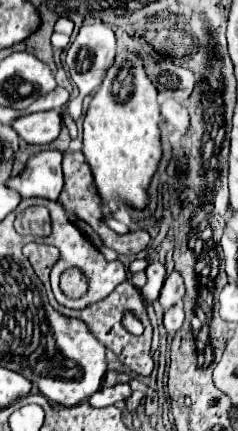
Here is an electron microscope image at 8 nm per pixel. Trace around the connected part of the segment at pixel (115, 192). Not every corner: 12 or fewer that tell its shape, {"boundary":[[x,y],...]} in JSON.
{"boundary":[[118,51],[84,119],[110,213],[146,205],[162,157],[156,87]]}

